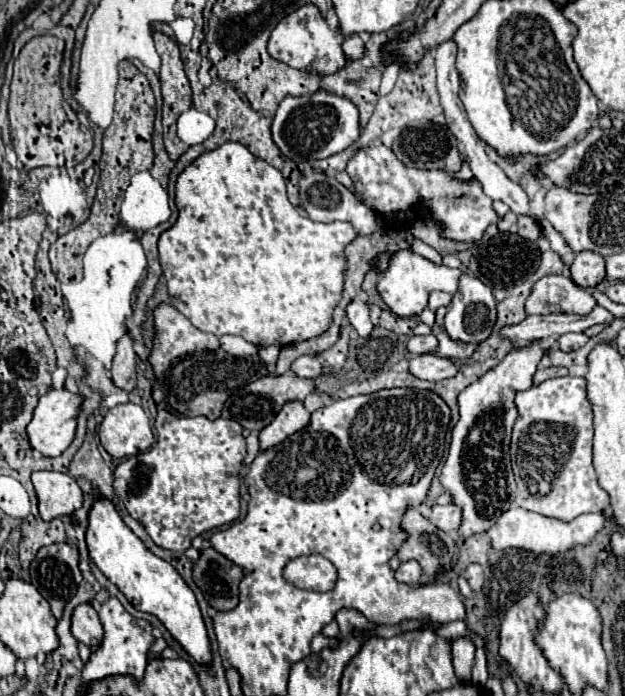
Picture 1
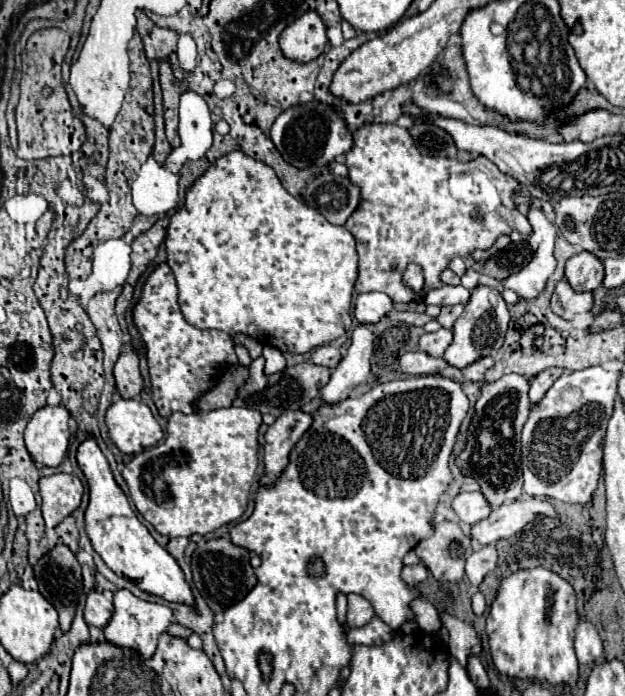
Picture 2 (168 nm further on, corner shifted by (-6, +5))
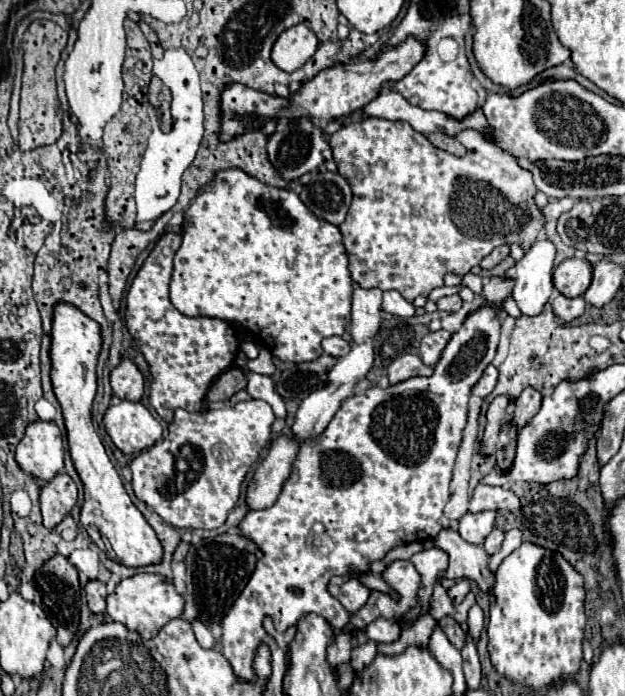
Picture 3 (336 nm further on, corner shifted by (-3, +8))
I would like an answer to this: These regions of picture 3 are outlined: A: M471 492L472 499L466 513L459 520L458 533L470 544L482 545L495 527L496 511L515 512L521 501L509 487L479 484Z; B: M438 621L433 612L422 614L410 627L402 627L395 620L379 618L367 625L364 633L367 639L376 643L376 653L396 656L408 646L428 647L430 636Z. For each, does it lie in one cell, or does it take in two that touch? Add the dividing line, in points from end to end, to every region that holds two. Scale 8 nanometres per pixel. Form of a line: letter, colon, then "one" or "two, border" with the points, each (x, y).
A: two, border (495, 511), (481, 511), (468, 512)
B: two, border (402, 627), (398, 637), (393, 641), (376, 643)

